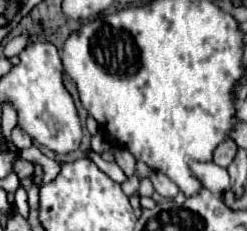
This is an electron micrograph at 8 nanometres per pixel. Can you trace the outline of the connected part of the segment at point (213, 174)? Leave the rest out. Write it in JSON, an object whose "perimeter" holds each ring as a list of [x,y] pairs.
{"perimeter":[[[191,161],[189,167],[191,167],[193,177],[197,177],[201,181],[201,185],[207,187],[209,191],[213,191],[215,195],[221,195],[223,191],[227,191],[231,187],[227,169],[225,167],[219,167],[213,161],[205,161],[205,163]]]}

